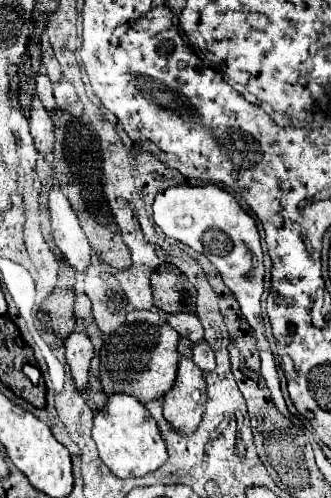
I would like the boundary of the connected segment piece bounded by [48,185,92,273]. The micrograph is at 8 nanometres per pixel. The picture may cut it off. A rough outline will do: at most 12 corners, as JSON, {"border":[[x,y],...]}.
{"border":[[58,185],[48,193],[56,247],[78,273],[92,249]]}

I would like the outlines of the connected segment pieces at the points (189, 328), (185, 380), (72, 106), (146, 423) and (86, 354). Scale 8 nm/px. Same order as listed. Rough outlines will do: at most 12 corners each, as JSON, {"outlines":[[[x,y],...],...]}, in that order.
{"outlines":[[[172,313],[166,321],[180,337],[198,343],[204,329],[194,313]],[[180,357],[174,387],[162,397],[164,419],[180,435],[206,411],[206,381]],[[68,79],[54,83],[56,105],[76,117],[82,103]],[[110,395],[92,439],[122,479],[168,459],[156,421],[136,397]],[[84,331],[68,335],[66,361],[76,387],[88,385],[94,347]]]}

